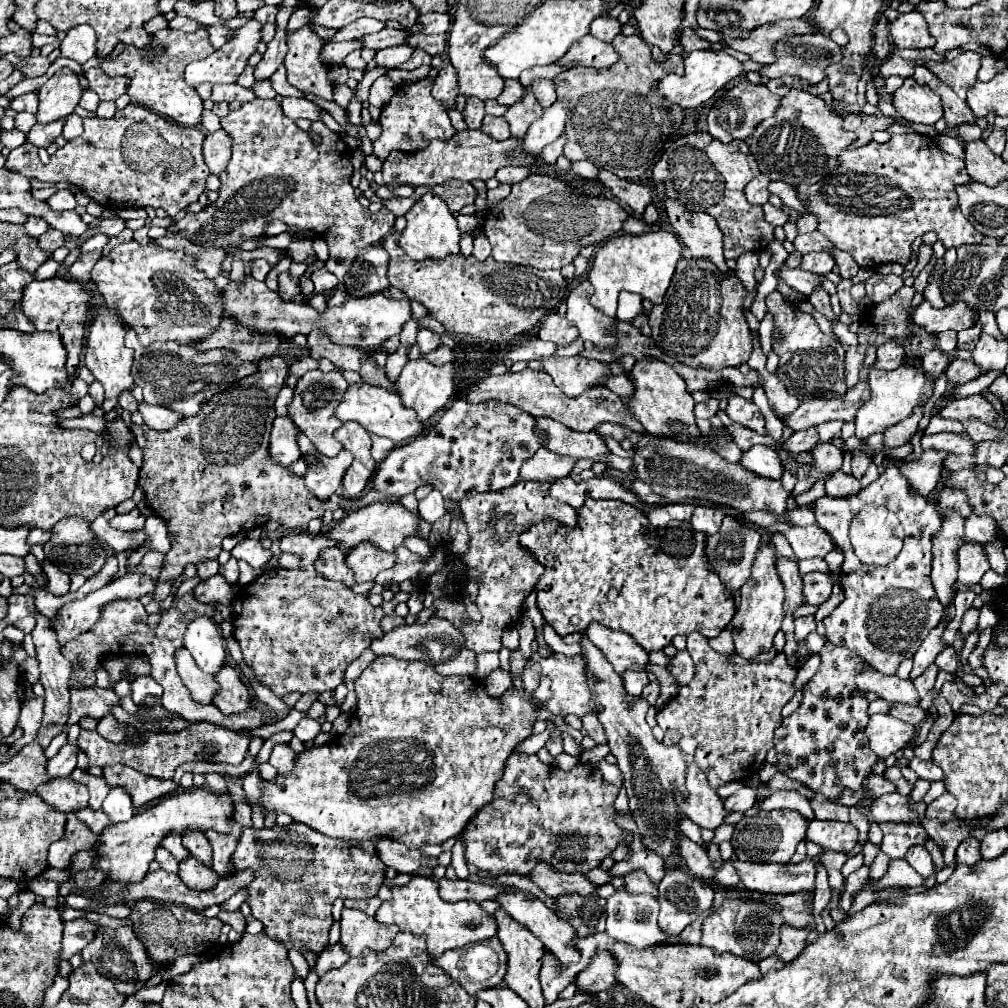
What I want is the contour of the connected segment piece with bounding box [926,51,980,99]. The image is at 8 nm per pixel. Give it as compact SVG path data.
M974 51L962 53L946 63L928 63L926 65L942 83L952 87L962 99L966 99L966 91L976 83L976 73L980 69L980 55Z

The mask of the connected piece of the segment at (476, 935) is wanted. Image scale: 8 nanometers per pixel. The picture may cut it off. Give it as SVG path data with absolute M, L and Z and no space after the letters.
M412 877L408 885L392 889L392 901L380 905L376 921L384 925L398 925L400 931L412 931L414 935L426 937L428 951L434 957L440 957L444 951L454 947L464 947L470 943L480 943L496 935L496 919L488 915L474 901L444 901L438 893L438 883L428 877Z

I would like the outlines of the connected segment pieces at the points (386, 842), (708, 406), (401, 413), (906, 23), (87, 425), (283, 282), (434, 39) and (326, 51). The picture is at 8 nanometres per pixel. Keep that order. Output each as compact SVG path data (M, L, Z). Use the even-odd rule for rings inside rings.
M378 839L374 841L378 849L380 861L384 861L386 867L396 869L396 873L414 873L418 867L438 867L438 859L432 859L424 855L420 849L406 849L402 843L392 841L392 839Z
M714 397L704 401L704 403L698 403L696 409L694 409L698 419L710 419L710 417L716 415L716 411L718 411L718 399L714 399Z
M350 385L348 391L344 393L342 403L336 409L336 417L340 421L356 421L356 423L364 425L368 429L368 433L388 437L394 443L402 443L424 431L422 421L416 419L416 413L412 413L412 409L402 405L402 401L396 393L388 393L386 389L372 387L372 385L362 385L362 387Z
M910 11L900 15L890 25L894 45L902 49L926 49L934 45L934 37L928 33L928 25L924 21L924 15L918 11Z
M96 407L89 414L72 419L63 419L63 428L82 428L94 432L104 433L107 426L107 421L104 418L105 412Z
M284 271L284 273L278 275L278 285L280 285L278 295L280 295L284 301L288 301L290 297L294 297L294 295L300 293L300 279L292 277L290 271Z
M412 35L408 39L408 45L412 47L420 47L430 55L442 55L444 47L446 47L446 35Z
M342 41L342 42L330 42L324 45L320 57L326 65L342 65L344 63L344 57L356 49L362 49L363 46L356 41Z

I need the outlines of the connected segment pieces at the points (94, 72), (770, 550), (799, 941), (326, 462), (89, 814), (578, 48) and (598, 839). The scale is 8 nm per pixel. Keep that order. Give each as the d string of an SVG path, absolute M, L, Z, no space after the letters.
M92 67L86 73L90 89L100 95L102 101L116 101L128 89L128 77L108 77L100 67Z
M770 543L762 545L752 563L752 575L740 589L740 605L730 625L732 625L734 643L736 643L736 655L744 659L752 659L760 653L766 653L772 647L772 639L780 631L780 625L784 619L784 609L782 609L784 587L782 587L780 575L776 573L776 561L778 561L776 549Z
M784 925L782 931L780 931L780 935L782 935L782 941L780 941L780 947L778 947L778 957L784 963L790 963L806 947L810 931L808 929L792 929L790 925Z
M346 449L340 451L338 457L316 455L316 461L308 461L310 467L304 475L304 481L320 501L328 501L342 485L342 477L348 471L350 463L352 463L352 453L348 453Z
M90 807L78 811L76 817L78 817L80 821L84 821L96 835L100 835L100 829L104 829L104 827L108 827L108 825L114 825L112 821L108 821L108 817L106 817L104 811L92 811Z
M586 35L576 45L572 45L572 49L558 63L562 63L562 65L576 63L576 65L584 65L584 67L602 69L602 67L614 65L616 61L618 61L618 53L612 47L612 43L604 43L604 41L596 39L594 35Z
M512 753L506 761L504 773L496 783L494 801L478 811L478 815L464 829L466 861L474 863L480 871L492 877L500 875L522 875L528 877L538 863L548 863L562 873L582 873L600 867L600 863L612 855L612 851L624 843L632 843L632 833L622 831L614 823L614 801L618 787L604 781L602 773L594 765L578 763L570 771L562 771L556 765L546 765L538 755Z

